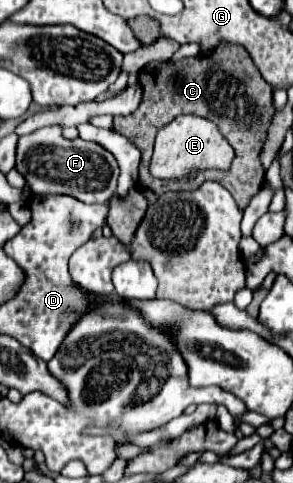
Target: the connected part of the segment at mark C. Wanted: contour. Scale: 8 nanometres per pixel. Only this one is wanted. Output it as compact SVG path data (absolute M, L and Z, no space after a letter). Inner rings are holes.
M220 46L214 52L210 52L206 58L196 56L196 58L184 58L176 64L170 62L148 64L146 70L152 72L154 86L144 88L144 98L140 108L130 116L114 118L114 130L126 136L130 142L134 142L142 152L138 190L152 204L160 198L160 194L168 190L196 190L206 180L212 180L212 182L220 182L234 196L240 210L246 210L252 196L258 194L266 182L264 166L260 162L260 150L264 148L268 128L274 118L272 88L262 80L250 54L240 46ZM182 114L196 114L220 126L220 132L236 150L236 158L228 174L202 174L194 182L166 182L166 180L156 180L150 174L148 166L152 158L156 132Z

